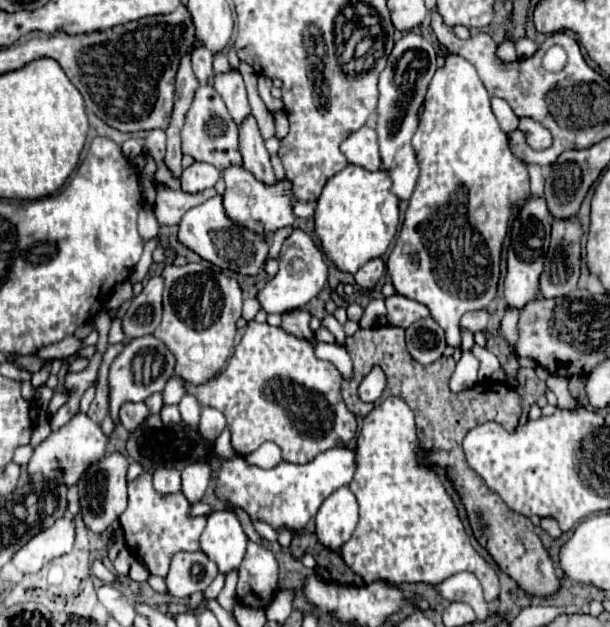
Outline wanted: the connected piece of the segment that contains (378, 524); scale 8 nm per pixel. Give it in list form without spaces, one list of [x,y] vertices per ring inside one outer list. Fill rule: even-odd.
[[[391,396],[383,402],[383,406],[375,406],[363,418],[363,428],[357,436],[355,448],[357,470],[349,488],[359,502],[359,524],[351,540],[341,548],[345,564],[355,574],[359,574],[367,584],[375,580],[387,580],[391,584],[411,584],[411,582],[439,584],[449,576],[465,570],[479,578],[485,592],[485,600],[495,602],[499,598],[499,578],[495,570],[473,550],[465,534],[465,528],[457,516],[457,508],[453,500],[447,496],[445,488],[441,486],[437,473],[431,468],[419,466],[417,458],[419,442],[413,412],[401,398]]]

